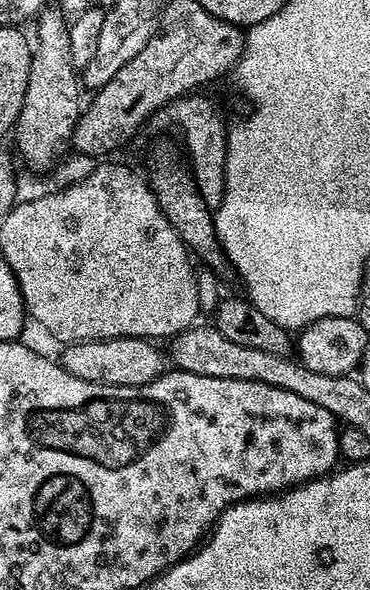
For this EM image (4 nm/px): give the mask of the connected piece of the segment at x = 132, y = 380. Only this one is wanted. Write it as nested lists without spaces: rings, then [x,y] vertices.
[[[121,336],[111,340],[80,340],[70,342],[60,357],[64,371],[89,384],[104,386],[144,386],[167,371],[168,360],[157,343],[140,336]]]

